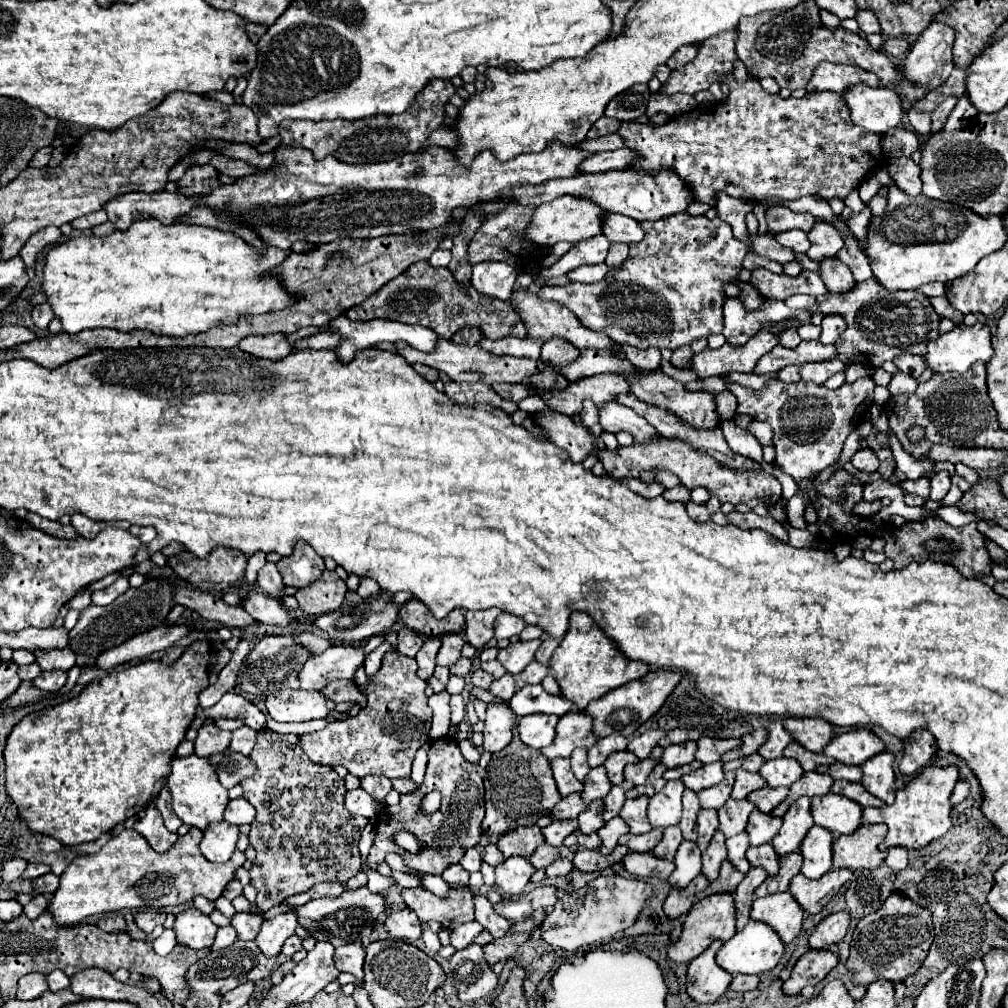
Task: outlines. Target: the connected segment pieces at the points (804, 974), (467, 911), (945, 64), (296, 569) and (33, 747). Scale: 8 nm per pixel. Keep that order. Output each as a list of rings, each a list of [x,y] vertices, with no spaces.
[[[809,950],[803,954],[791,970],[791,978],[783,982],[783,992],[789,996],[801,994],[805,986],[821,982],[839,962],[839,956],[831,950]]]
[[[455,886],[449,898],[437,898],[429,890],[403,890],[403,902],[419,916],[421,922],[437,920],[443,928],[457,928],[457,924],[473,922],[473,892],[467,886]]]
[[[929,24],[913,42],[903,60],[903,76],[913,84],[925,84],[929,92],[941,86],[953,70],[953,28],[945,24]]]
[[[297,544],[291,556],[277,562],[277,568],[283,576],[285,586],[303,588],[321,576],[325,564],[323,558],[317,556],[317,552],[309,544]]]
[[[195,642],[171,666],[163,662],[135,664],[91,682],[73,700],[51,706],[35,716],[25,716],[7,738],[5,790],[27,826],[65,846],[77,846],[101,838],[101,834],[139,814],[155,800],[169,774],[169,760],[175,756],[177,746],[195,718],[199,694],[209,686],[209,656],[209,642]]]

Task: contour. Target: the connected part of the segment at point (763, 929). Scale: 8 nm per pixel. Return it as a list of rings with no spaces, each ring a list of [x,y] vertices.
[[[749,920],[749,924],[727,940],[715,960],[731,974],[763,974],[773,970],[783,956],[783,942],[763,922]]]

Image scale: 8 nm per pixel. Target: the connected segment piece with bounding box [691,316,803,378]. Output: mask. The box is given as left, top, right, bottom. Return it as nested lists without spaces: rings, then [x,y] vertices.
[[[791,316],[779,324],[773,324],[753,336],[745,346],[723,344],[719,350],[705,348],[701,354],[693,356],[691,370],[701,378],[719,376],[727,372],[751,372],[757,360],[779,344],[779,334],[787,328],[799,328],[803,322],[797,316]]]

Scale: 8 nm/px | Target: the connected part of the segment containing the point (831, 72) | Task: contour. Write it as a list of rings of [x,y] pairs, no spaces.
[[[821,62],[809,84],[807,84],[807,92],[823,92],[823,90],[831,90],[831,92],[839,92],[843,94],[847,90],[847,86],[851,84],[867,84],[877,88],[879,86],[879,78],[863,68],[857,66],[843,66],[843,64],[831,64],[831,62]]]

